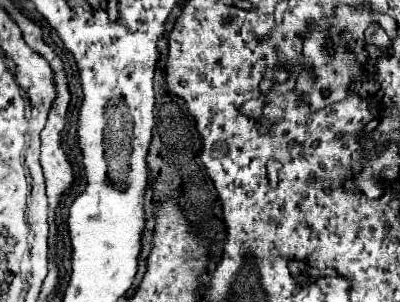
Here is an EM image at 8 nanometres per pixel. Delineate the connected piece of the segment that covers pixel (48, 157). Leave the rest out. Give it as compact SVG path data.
M36 28L36 38L24 38L24 42L36 52L40 54L42 58L48 60L50 68L52 68L52 80L54 80L54 88L56 88L56 98L50 106L50 112L48 112L48 122L44 126L44 130L40 132L40 138L42 138L42 154L40 154L40 162L42 162L42 168L44 168L44 176L46 176L46 194L48 194L48 202L50 202L50 238L48 238L48 244L50 244L50 258L54 254L54 236L56 236L56 226L54 226L54 208L58 204L58 198L70 188L72 180L74 180L74 174L72 174L72 166L66 158L66 154L60 150L60 130L64 128L64 116L66 116L66 108L68 108L68 102L70 102L70 92L68 92L68 82L66 82L66 76L64 76L64 68L62 68L62 62L60 58L54 54L54 50L42 40L42 32L40 28Z

